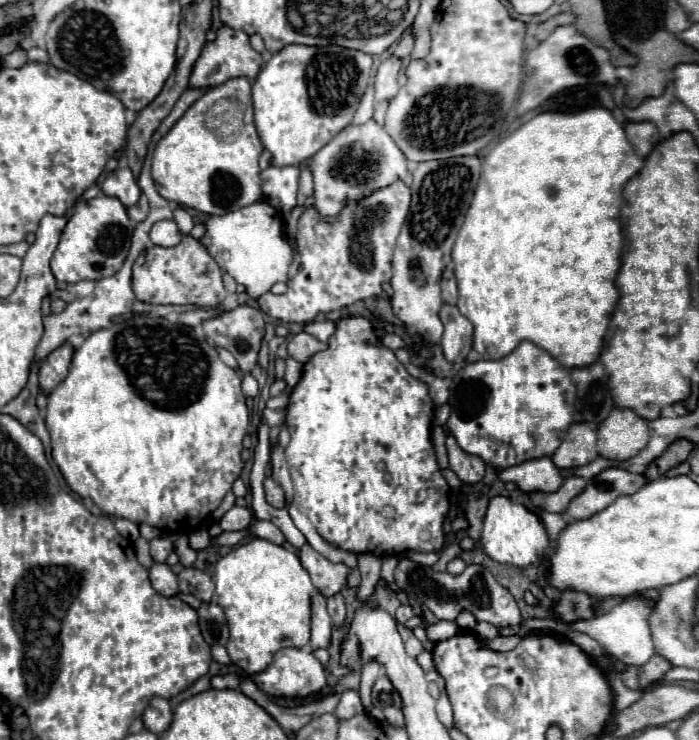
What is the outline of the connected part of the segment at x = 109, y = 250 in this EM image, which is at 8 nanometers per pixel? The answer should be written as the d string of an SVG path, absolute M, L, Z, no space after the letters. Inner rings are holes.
M101 194L93 200L77 202L67 214L67 224L51 258L53 276L59 282L73 284L79 280L99 280L115 274L127 258L133 230L135 222L131 222L125 206L117 198Z

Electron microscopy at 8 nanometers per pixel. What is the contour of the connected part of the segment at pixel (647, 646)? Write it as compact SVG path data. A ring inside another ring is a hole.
M623 600L619 602L611 612L589 618L589 620L579 620L579 622L571 622L569 628L577 630L577 632L585 632L591 638L595 638L613 658L621 660L623 664L631 664L631 666L643 666L653 654L653 640L651 640L651 632L649 632L649 624L647 624L647 616L651 614L653 602L649 600Z

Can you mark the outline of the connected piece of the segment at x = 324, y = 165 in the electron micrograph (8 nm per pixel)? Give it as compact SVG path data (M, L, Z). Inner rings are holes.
M377 122L349 124L331 142L327 142L311 160L309 170L313 174L313 206L325 222L333 222L343 206L359 202L381 188L395 184L397 180L407 180L409 162L405 154L395 146L393 138L387 134L385 126Z

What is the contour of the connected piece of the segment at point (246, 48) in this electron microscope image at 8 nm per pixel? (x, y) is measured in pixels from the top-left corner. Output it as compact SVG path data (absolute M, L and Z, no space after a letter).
M221 26L217 30L217 38L213 42L205 42L201 56L197 58L191 76L189 88L215 88L227 82L229 78L249 78L253 80L263 66L261 54L251 48L249 36L245 32L237 32L229 26Z

